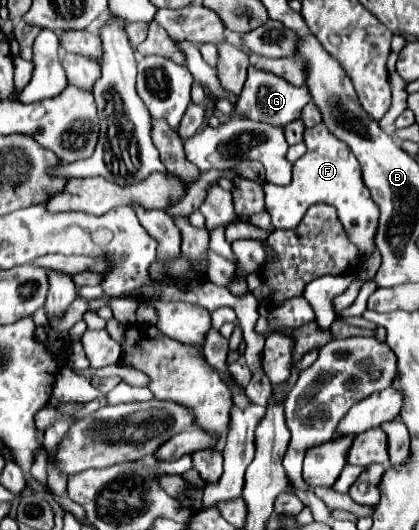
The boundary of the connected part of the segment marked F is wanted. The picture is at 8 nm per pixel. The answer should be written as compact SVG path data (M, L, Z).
M317 124L303 132L307 152L293 164L293 180L289 186L265 184L265 206L273 218L275 228L295 228L305 212L319 202L327 202L337 208L339 220L351 234L351 240L361 248L363 258L369 258L373 250L373 236L377 230L377 204L373 204L369 190L361 180L361 168L347 144L337 140L325 124Z

